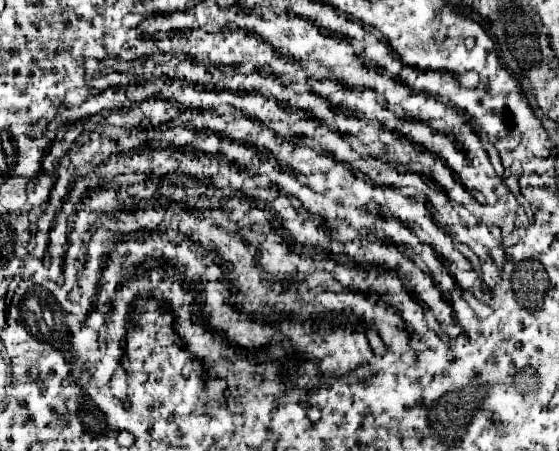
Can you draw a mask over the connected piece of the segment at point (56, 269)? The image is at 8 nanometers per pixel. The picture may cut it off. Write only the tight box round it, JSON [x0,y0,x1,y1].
[39,243,62,284]

